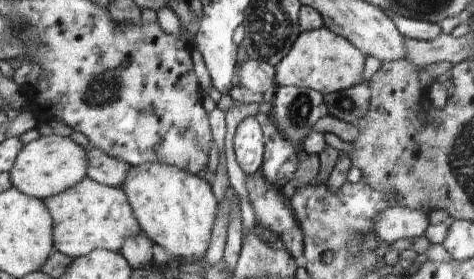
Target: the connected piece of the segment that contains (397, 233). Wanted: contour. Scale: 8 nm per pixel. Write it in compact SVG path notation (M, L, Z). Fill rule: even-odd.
M396 205L381 211L373 226L384 243L394 243L401 239L422 237L428 224L428 215L422 210Z

